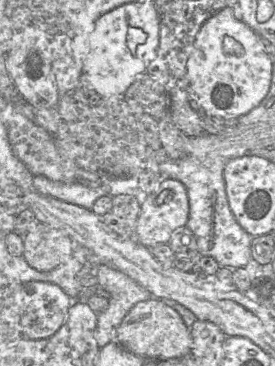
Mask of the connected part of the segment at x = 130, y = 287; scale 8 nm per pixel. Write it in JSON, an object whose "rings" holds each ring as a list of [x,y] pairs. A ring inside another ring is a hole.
{"rings":[[[108,264],[98,266],[98,284],[108,294],[108,307],[98,314],[95,338],[99,348],[116,341],[116,333],[127,313],[139,302],[155,298],[125,273]]]}

